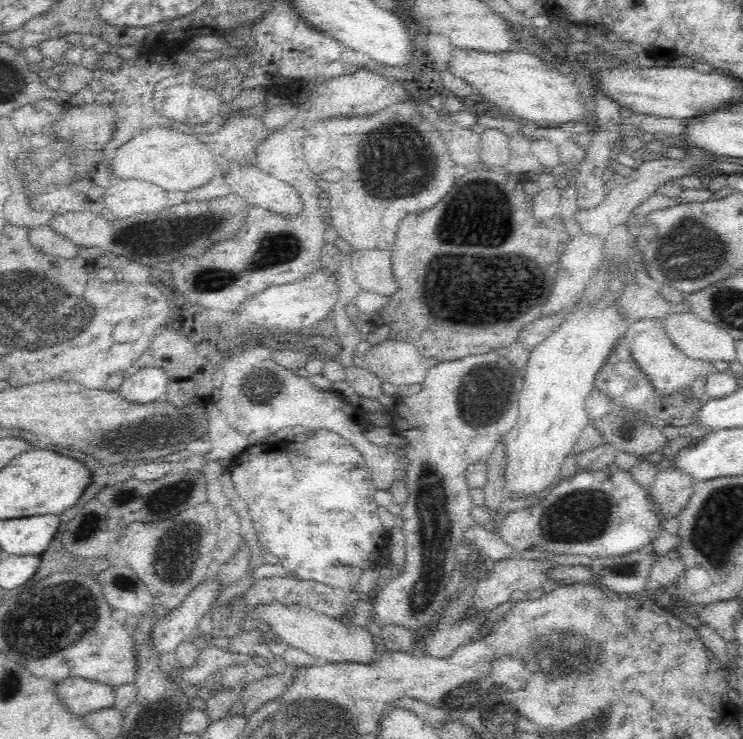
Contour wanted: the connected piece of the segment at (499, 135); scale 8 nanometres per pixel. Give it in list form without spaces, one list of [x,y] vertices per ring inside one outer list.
[[[490,128],[481,134],[479,162],[487,166],[486,170],[501,171],[508,162],[511,152],[507,135],[496,128]]]

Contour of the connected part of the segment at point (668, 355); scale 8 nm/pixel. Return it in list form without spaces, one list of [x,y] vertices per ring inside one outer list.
[[[640,320],[632,324],[626,334],[626,342],[634,363],[648,377],[653,388],[658,388],[662,394],[675,395],[676,392],[692,386],[698,376],[705,376],[707,372],[716,370],[713,363],[709,361],[693,360],[682,355],[674,347],[674,343],[664,335],[660,322],[654,322],[654,320]]]

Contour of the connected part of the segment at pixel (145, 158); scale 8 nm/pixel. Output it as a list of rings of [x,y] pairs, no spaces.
[[[151,126],[116,148],[110,172],[116,176],[115,180],[146,180],[164,190],[176,192],[202,186],[212,178],[214,164],[214,155],[208,152],[207,146],[196,142],[194,136],[178,134],[162,126]]]

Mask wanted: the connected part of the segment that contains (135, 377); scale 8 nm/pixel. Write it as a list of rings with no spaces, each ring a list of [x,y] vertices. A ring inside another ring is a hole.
[[[148,367],[135,370],[120,385],[118,396],[128,404],[150,404],[165,399],[167,376],[162,369]]]

